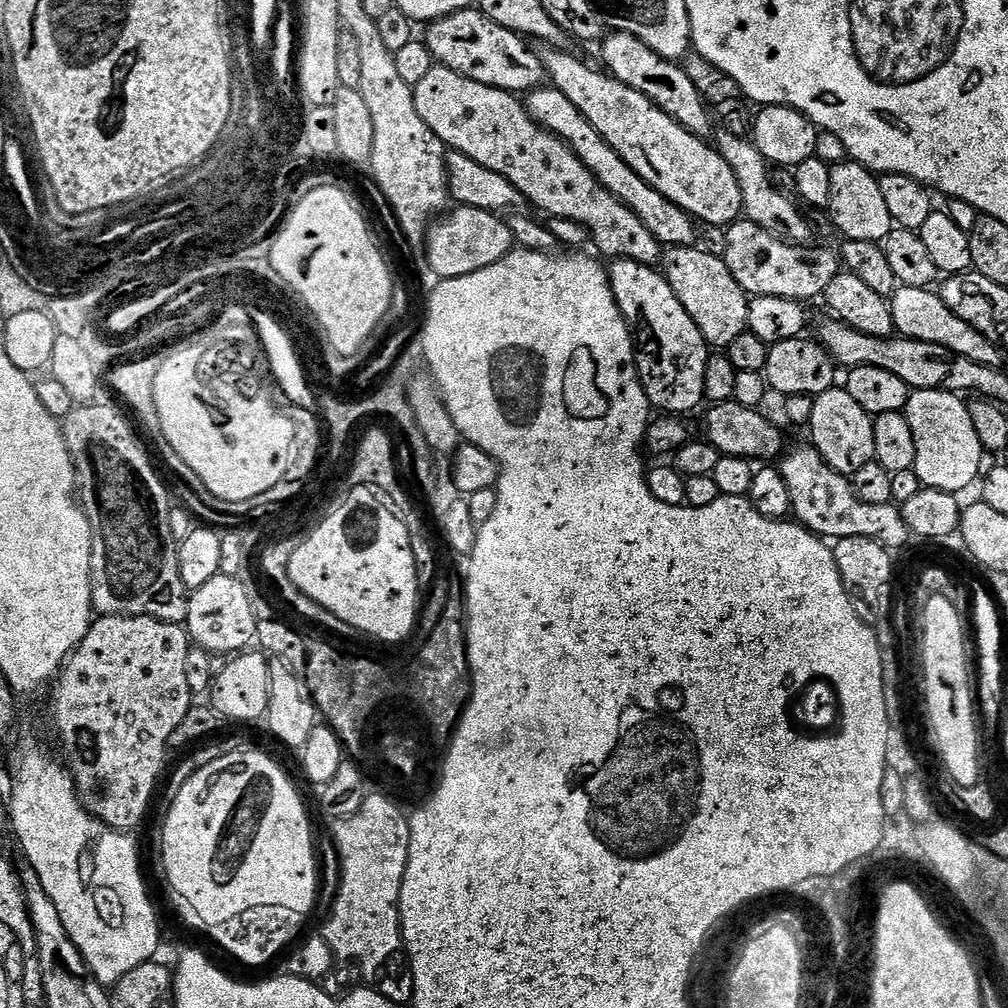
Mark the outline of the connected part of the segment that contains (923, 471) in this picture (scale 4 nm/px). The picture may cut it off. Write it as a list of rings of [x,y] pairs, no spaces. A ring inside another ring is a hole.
[[[925,388],[913,391],[908,398],[906,415],[910,422],[910,430],[914,434],[916,447],[916,466],[914,475],[926,488],[937,488],[943,492],[960,494],[963,488],[968,488],[972,483],[977,483],[980,476],[980,463],[986,455],[984,447],[980,444],[978,430],[974,430],[974,422],[968,413],[968,404],[955,392],[939,392]]]

